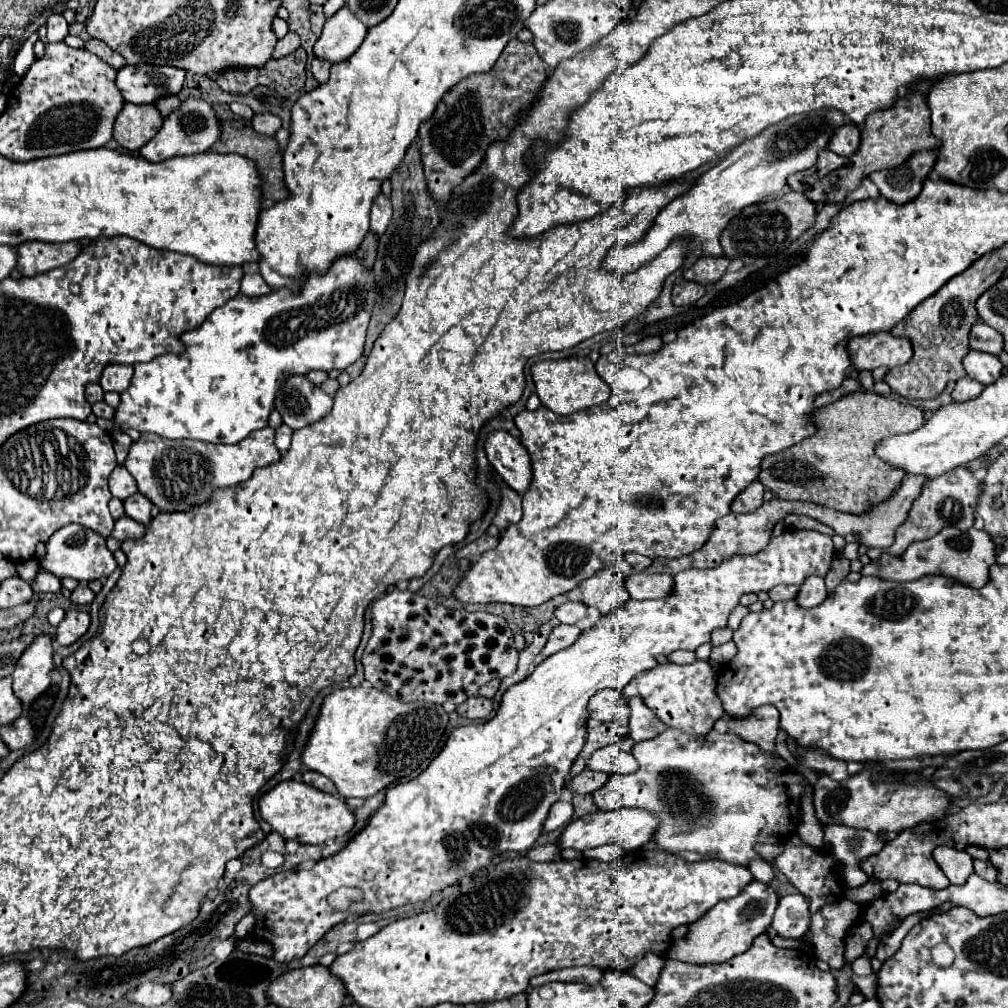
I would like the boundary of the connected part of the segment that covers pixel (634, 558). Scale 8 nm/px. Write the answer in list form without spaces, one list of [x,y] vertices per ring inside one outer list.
[[[629,553],[629,555],[625,555],[625,559],[631,563],[631,567],[633,567],[635,571],[645,571],[645,569],[651,565],[651,559],[649,559],[649,557],[637,555],[637,553]]]

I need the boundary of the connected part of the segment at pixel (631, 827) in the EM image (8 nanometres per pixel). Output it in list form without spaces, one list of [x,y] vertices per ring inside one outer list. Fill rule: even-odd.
[[[617,809],[617,811],[597,811],[579,819],[573,819],[563,833],[557,839],[557,845],[561,849],[593,849],[599,845],[607,845],[607,843],[615,843],[619,845],[623,851],[637,851],[641,849],[647,841],[651,841],[653,831],[657,829],[657,819],[647,813],[645,809]]]

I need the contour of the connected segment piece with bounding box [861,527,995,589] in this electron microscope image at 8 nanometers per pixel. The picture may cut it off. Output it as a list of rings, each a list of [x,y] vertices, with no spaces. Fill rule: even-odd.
[[[945,527],[935,537],[911,543],[899,557],[883,553],[877,561],[869,561],[861,575],[875,575],[885,581],[913,581],[923,575],[951,575],[965,587],[983,587],[985,579],[989,579],[989,567],[995,563],[995,541],[989,533],[969,529],[959,531],[957,527]]]

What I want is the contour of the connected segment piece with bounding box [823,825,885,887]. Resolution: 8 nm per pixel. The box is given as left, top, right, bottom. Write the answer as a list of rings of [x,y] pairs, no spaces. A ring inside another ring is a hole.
[[[829,825],[825,831],[825,847],[841,863],[843,879],[847,887],[861,887],[869,877],[861,871],[859,863],[869,855],[875,855],[885,845],[885,839],[869,831],[851,829],[845,825]]]

